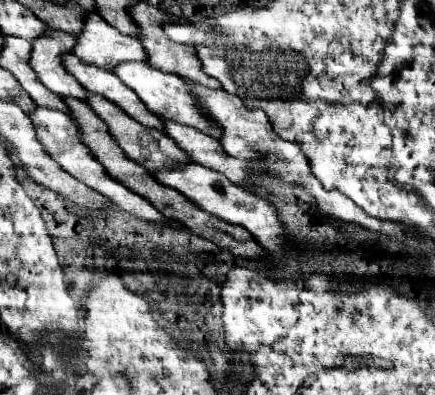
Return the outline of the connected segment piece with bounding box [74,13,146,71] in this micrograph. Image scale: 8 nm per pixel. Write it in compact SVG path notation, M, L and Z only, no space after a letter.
M90 13L84 25L84 33L78 37L74 47L74 55L84 63L98 65L100 69L112 69L122 61L146 61L146 51L142 43L134 37L118 33L112 25L108 25L98 13Z

